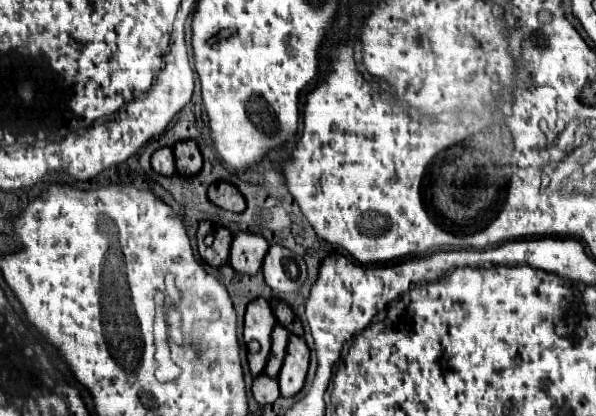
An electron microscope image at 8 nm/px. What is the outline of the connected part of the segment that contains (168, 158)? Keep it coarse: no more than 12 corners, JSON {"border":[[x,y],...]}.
{"border":[[170,147],[152,155],[152,169],[164,177],[176,173]]}

